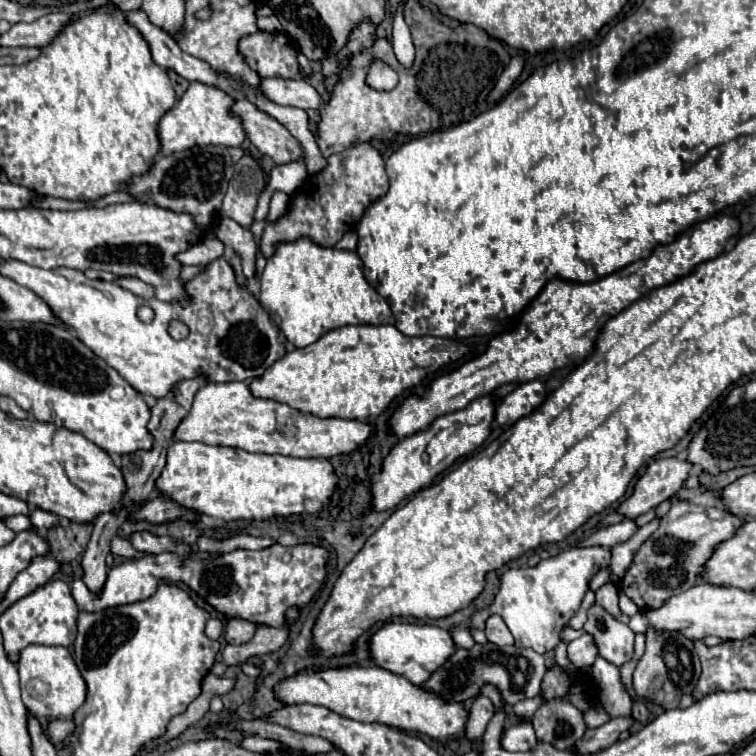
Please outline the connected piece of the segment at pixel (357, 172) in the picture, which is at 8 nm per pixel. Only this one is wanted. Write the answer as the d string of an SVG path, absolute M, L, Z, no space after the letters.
M369 142L355 144L345 152L329 156L325 170L315 176L309 176L305 184L291 194L287 214L281 216L277 222L267 224L261 238L261 252L265 254L265 258L269 258L275 252L277 242L297 240L301 236L307 236L321 246L335 246L353 226L353 220L357 224L365 208L377 198L381 198L387 188L389 182L385 174L385 162Z

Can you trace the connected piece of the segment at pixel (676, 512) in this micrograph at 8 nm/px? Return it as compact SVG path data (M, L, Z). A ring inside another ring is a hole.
M685 500L675 502L667 512L667 520L663 516L659 528L635 552L625 576L617 582L619 594L629 596L639 610L659 608L669 596L685 592L689 586L701 582L699 574L715 544L731 538L741 524L743 520L723 508L703 508Z

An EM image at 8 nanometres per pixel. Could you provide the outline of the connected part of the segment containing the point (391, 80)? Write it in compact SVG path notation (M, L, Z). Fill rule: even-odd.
M373 62L367 74L367 84L377 90L391 90L397 86L397 74L385 62Z

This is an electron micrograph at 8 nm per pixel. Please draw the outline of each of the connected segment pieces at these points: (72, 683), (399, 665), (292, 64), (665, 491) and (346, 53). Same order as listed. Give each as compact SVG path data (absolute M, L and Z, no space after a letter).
M27 646L21 652L17 668L21 676L23 704L37 720L73 718L73 712L77 712L77 708L87 700L87 684L69 650L63 646Z
M385 622L369 638L371 662L393 674L405 676L411 684L423 684L431 672L435 672L455 650L451 634L435 624L409 624L409 622Z
M255 32L239 40L239 52L261 78L303 78L297 62L297 46L281 32Z
M677 458L649 462L645 472L635 482L633 494L619 504L617 512L625 518L637 518L653 506L659 506L663 500L671 498L683 486L689 470L691 464Z
M371 22L359 24L359 26L351 32L347 46L339 52L339 60L345 60L345 58L349 58L351 54L361 52L363 48L369 48L373 42L375 42L375 26L373 26Z

